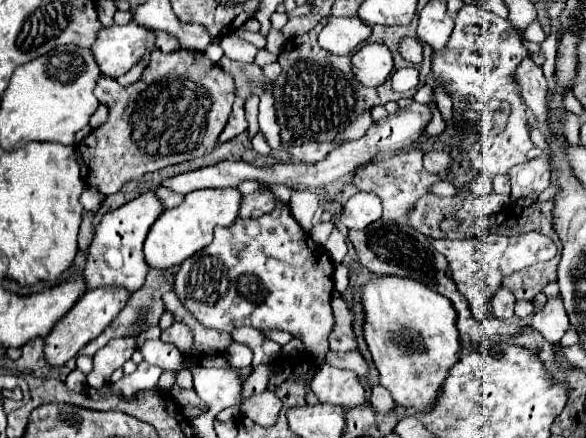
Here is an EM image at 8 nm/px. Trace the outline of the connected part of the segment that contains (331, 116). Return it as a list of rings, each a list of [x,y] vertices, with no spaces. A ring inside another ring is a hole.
[[[323,17],[317,27],[305,35],[287,39],[279,55],[283,73],[275,83],[273,97],[277,121],[281,127],[281,141],[289,145],[301,145],[307,141],[333,141],[341,131],[345,131],[345,127],[349,127],[349,123],[353,123],[353,119],[357,119],[357,115],[361,115],[361,111],[371,111],[373,105],[399,101],[401,97],[413,97],[417,91],[413,89],[403,95],[395,93],[391,89],[391,79],[375,89],[357,83],[351,71],[349,55],[331,55],[317,45],[317,35],[327,25],[327,21],[329,17]]]

